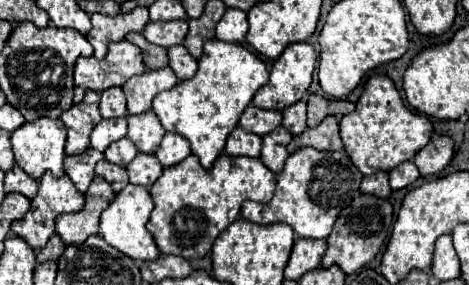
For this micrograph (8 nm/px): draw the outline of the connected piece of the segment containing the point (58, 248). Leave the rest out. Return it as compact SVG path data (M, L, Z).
M54 235L52 237L52 241L48 241L48 245L44 247L44 249L40 249L38 251L38 263L46 263L46 261L58 261L60 259L60 255L64 253L64 249L66 249L66 245L64 245L64 241L58 237L58 235Z

